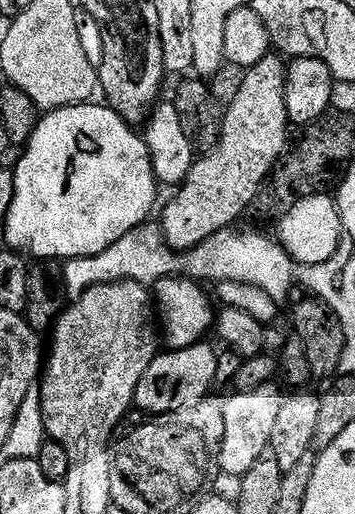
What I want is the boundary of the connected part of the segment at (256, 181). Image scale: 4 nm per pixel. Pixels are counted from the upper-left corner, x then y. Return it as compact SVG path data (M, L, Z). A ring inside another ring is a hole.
M278 53L266 54L257 64L253 64L248 70L242 71L243 79L231 98L231 103L226 103L223 116L223 127L219 143L207 154L196 157L191 171L187 173L187 179L174 191L171 203L163 210L163 222L161 229L163 238L173 250L192 250L199 246L209 236L217 232L234 227L235 222L255 202L259 189L264 189L265 183L271 177L271 170L279 162L279 157L289 145L287 130L287 109L285 108L285 84L287 83L288 63Z

